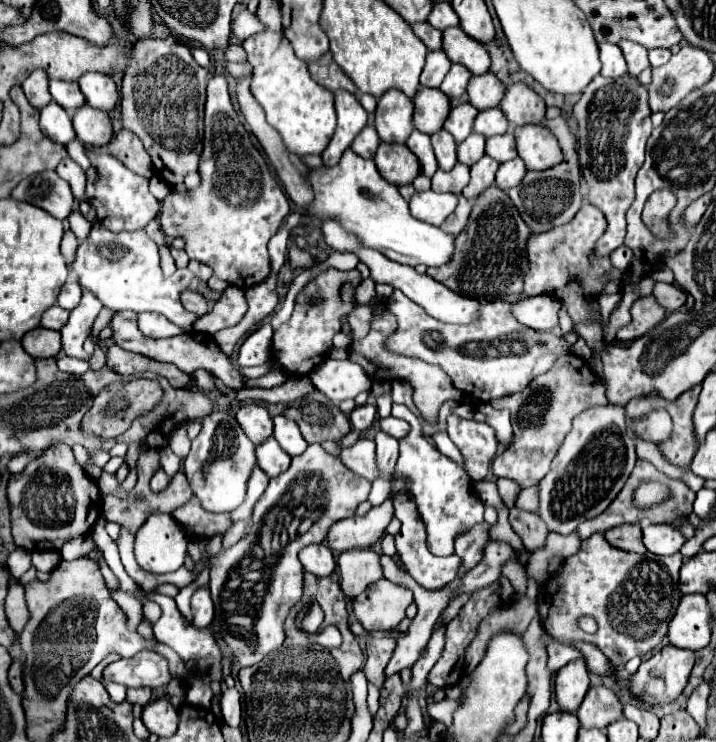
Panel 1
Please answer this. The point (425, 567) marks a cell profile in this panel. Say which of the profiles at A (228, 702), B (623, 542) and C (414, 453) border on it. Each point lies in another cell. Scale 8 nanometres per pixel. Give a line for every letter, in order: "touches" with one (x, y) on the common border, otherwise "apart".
A: apart
B: apart
C: touches (416, 507)

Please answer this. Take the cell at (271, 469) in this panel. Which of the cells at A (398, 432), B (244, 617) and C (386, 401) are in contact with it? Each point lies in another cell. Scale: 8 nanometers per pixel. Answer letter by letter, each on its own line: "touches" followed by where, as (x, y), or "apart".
A: apart
B: touches (284, 471)
C: apart

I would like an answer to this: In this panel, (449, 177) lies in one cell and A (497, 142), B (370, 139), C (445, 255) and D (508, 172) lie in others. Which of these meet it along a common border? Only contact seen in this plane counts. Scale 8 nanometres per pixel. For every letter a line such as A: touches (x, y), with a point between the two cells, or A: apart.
A: apart
B: apart
C: apart
D: apart

